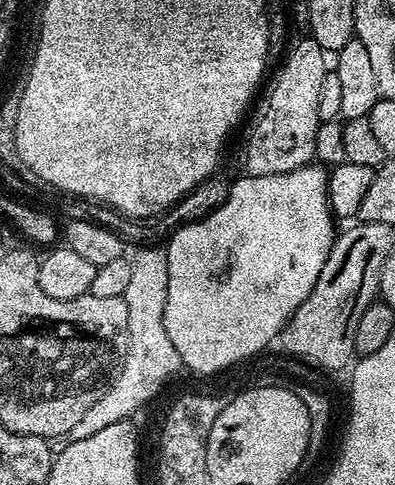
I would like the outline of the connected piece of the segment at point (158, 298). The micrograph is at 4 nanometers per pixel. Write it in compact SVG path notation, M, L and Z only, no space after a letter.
M140 245L136 252L130 255L130 285L124 294L126 301L126 317L128 318L128 348L122 369L116 374L113 381L86 409L86 413L77 423L74 429L66 437L74 437L74 441L83 435L91 436L93 431L106 429L113 419L120 419L121 415L127 415L128 411L136 405L136 377L150 377L150 367L156 367L156 361L174 361L174 341L170 341L170 333L166 333L164 324L164 310L166 309L166 293L170 285L170 273L168 272L168 252L160 245Z

